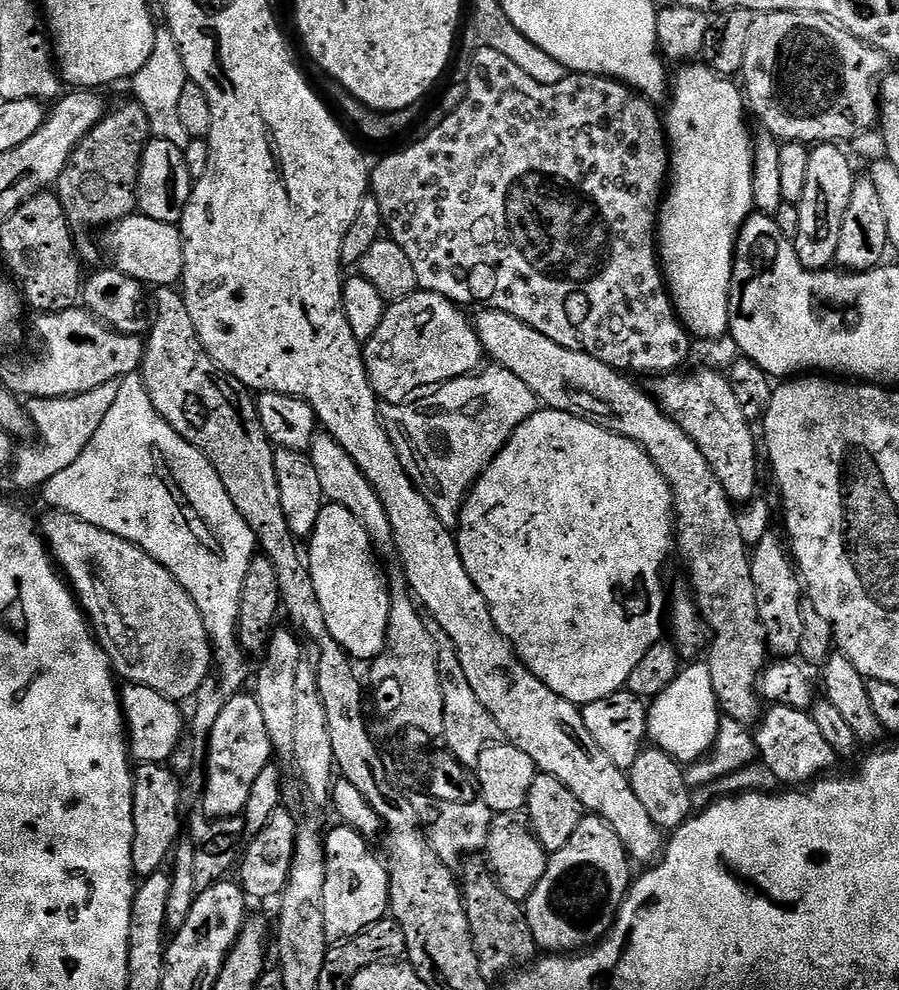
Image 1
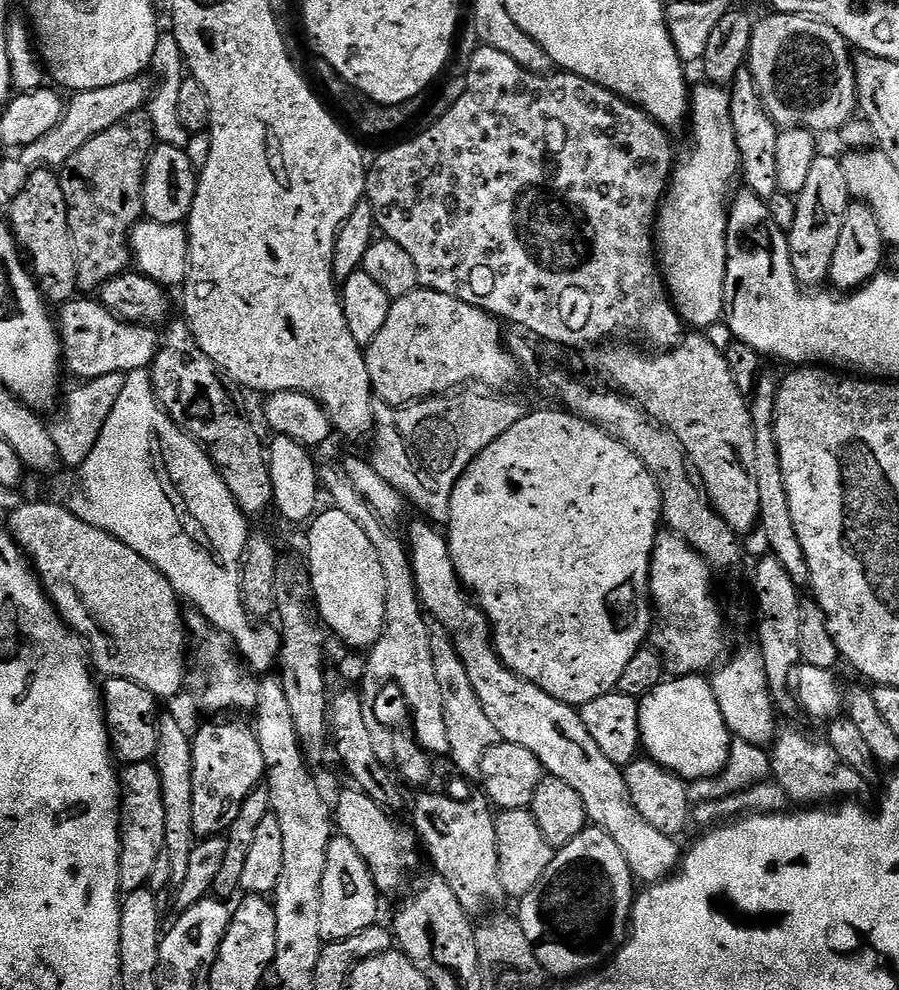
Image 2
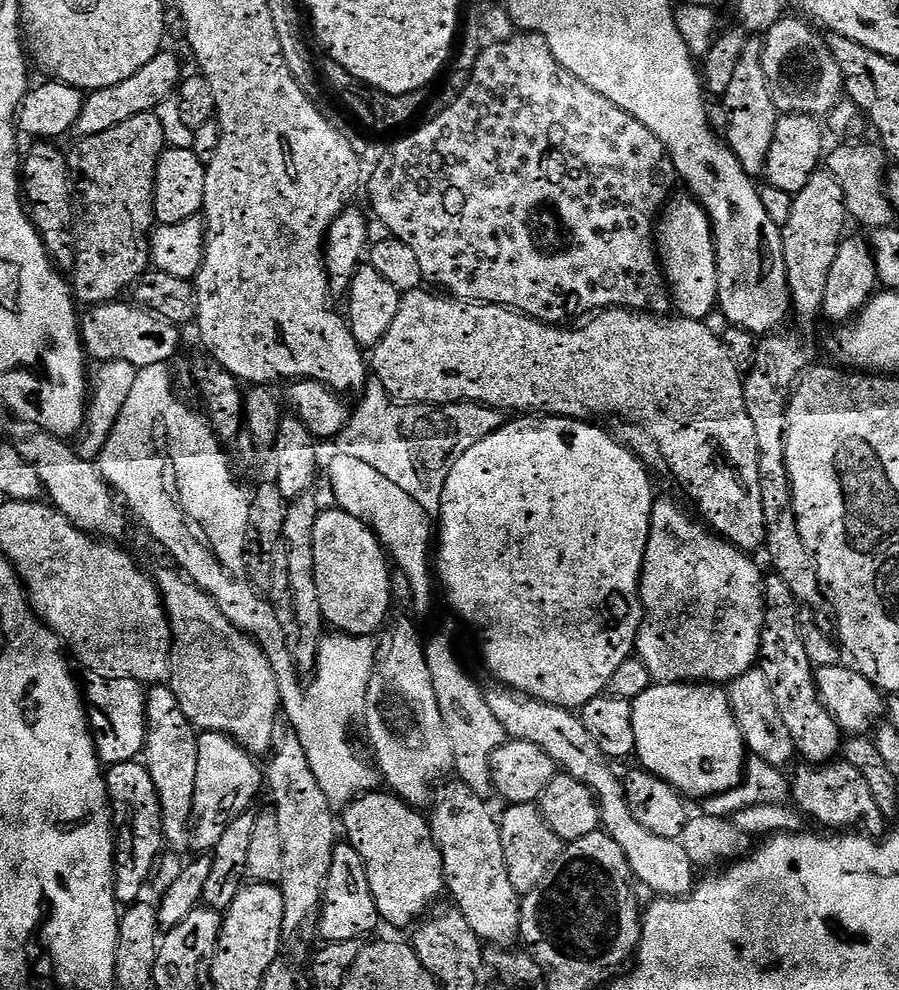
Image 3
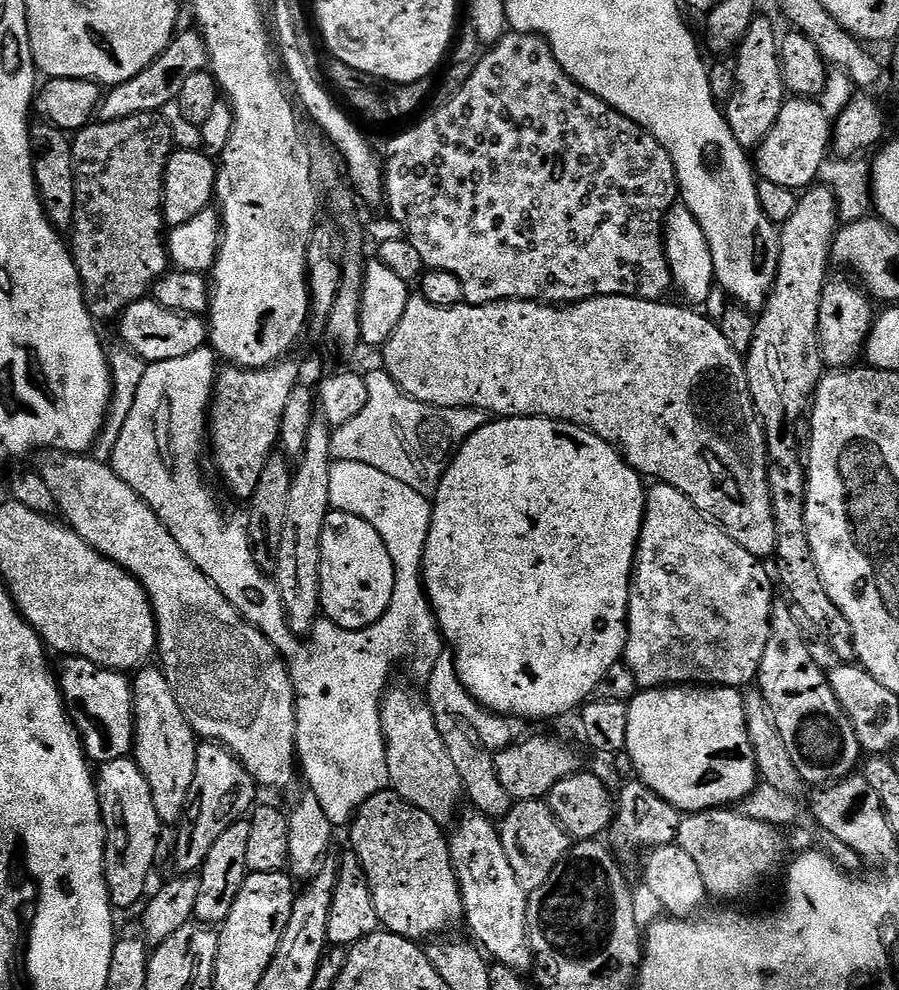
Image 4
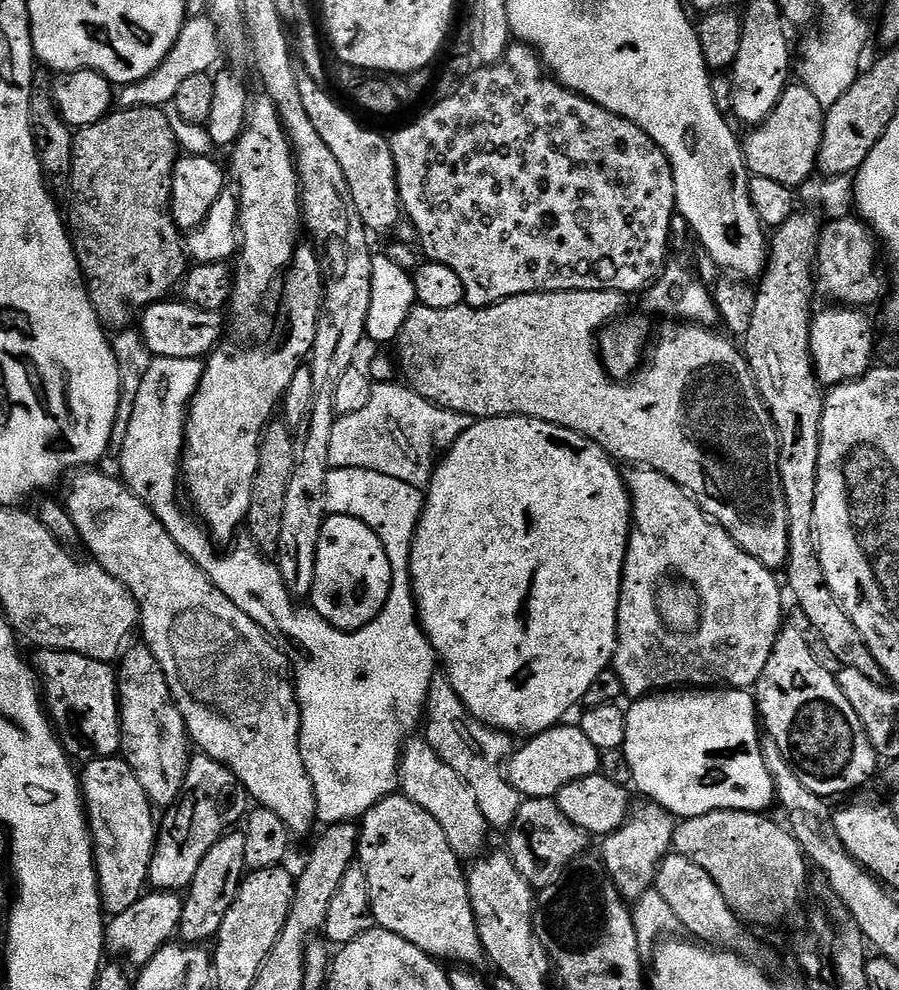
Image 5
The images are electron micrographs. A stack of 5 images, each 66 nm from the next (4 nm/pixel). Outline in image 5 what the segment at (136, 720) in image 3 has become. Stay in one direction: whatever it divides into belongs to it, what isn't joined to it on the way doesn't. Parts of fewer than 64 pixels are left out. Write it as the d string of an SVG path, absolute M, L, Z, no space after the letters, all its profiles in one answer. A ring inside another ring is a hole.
M41 648L35 654L34 671L42 685L42 699L62 737L64 751L80 762L113 759L121 751L117 669L101 660L86 658L86 654L63 652L57 648Z

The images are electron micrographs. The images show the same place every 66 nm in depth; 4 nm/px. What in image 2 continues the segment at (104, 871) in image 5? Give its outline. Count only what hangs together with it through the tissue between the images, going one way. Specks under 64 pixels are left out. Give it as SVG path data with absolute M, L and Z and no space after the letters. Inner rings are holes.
M155 763L129 764L119 773L122 793L120 833L120 886L125 893L145 887L156 872L156 863L165 855L166 806L162 802L162 782Z

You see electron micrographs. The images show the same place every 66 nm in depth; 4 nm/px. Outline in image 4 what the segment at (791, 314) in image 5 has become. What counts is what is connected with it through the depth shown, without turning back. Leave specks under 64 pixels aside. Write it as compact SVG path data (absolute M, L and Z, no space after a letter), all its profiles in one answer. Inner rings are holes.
M812 186L800 196L794 215L779 229L778 274L772 293L756 320L756 333L750 342L744 369L750 398L764 425L764 437L768 440L768 481L778 530L775 559L781 568L780 584L792 595L791 603L798 609L799 615L825 632L821 633L840 661L852 662L858 655L850 622L846 622L830 594L826 594L826 586L810 550L804 521L808 478L806 460L802 455L801 428L820 385L820 377L826 372L825 362L820 356L818 305L822 302L824 285L830 279L828 264L832 260L832 243L841 224L840 211L836 209L836 199L829 188Z

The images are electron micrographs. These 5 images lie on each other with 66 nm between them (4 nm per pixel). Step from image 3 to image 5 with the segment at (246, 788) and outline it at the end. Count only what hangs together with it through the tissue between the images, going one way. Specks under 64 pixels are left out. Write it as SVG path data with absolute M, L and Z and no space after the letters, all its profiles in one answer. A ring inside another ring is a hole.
M196 754L188 761L188 777L183 795L178 803L163 817L156 838L156 852L148 871L148 882L162 892L180 892L192 885L198 866L214 842L225 832L245 819L250 811L250 797L241 786L239 778L222 762L203 754Z

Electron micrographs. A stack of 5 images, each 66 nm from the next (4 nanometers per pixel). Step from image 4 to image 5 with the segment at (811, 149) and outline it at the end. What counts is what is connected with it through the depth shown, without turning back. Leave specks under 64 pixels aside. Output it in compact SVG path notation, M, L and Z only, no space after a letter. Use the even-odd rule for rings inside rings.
M799 82L789 83L784 89L778 106L766 118L763 124L751 129L748 137L743 137L744 161L749 173L758 178L771 178L773 182L782 182L782 186L796 190L801 184L813 179L817 171L816 159L824 141L825 108L810 90Z

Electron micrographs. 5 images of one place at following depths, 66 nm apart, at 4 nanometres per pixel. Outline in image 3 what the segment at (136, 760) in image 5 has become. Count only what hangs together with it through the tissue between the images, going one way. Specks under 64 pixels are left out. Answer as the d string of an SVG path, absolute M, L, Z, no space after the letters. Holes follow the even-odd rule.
M167 683L157 684L147 689L148 701L146 702L146 722L148 734L144 743L142 763L148 768L150 778L154 778L154 790L158 790L158 802L162 814L162 830L165 841L176 848L189 847L190 837L194 832L194 778L198 778L198 732L192 727L186 714L182 714L182 706L178 698L172 693Z

